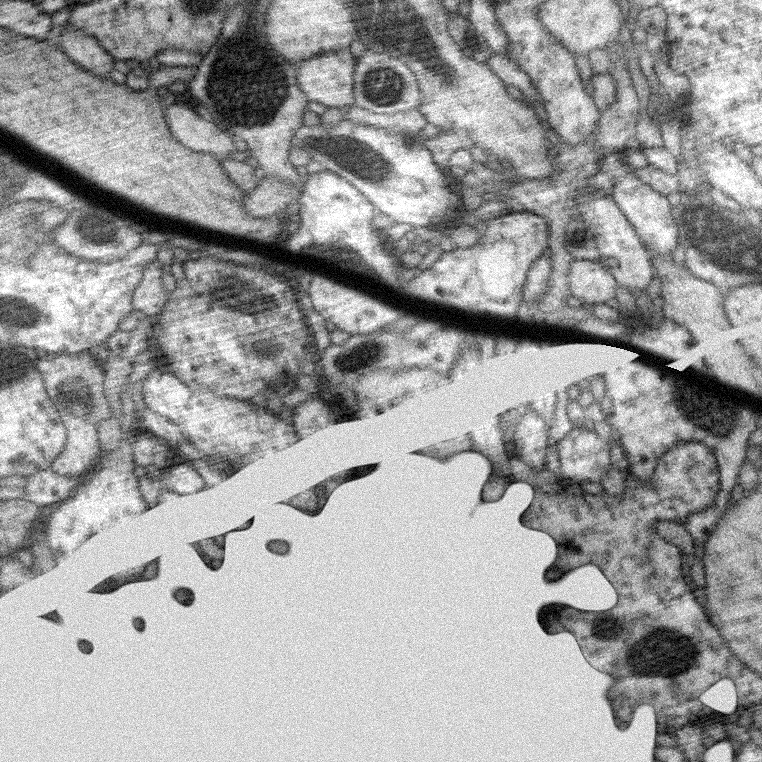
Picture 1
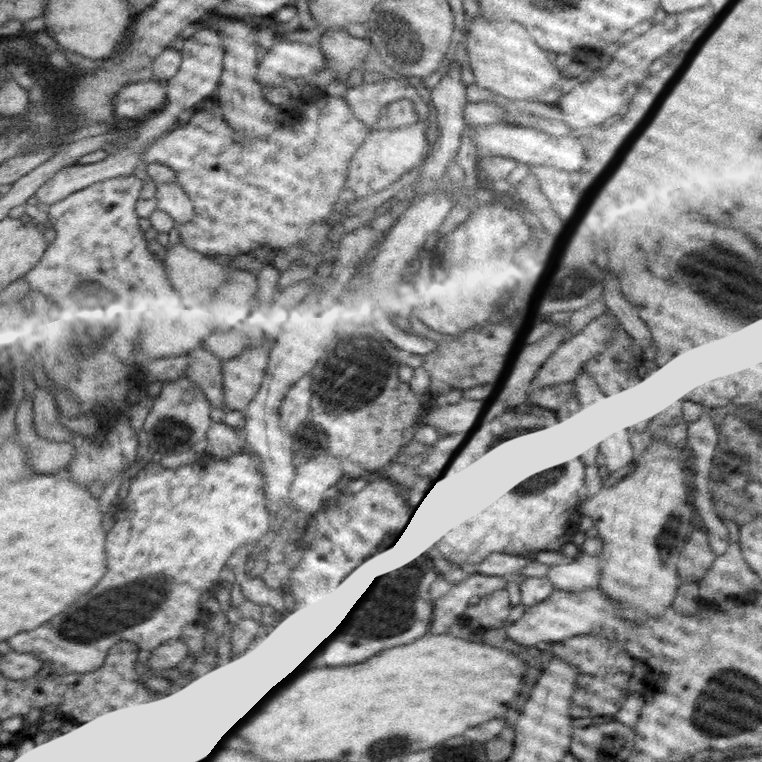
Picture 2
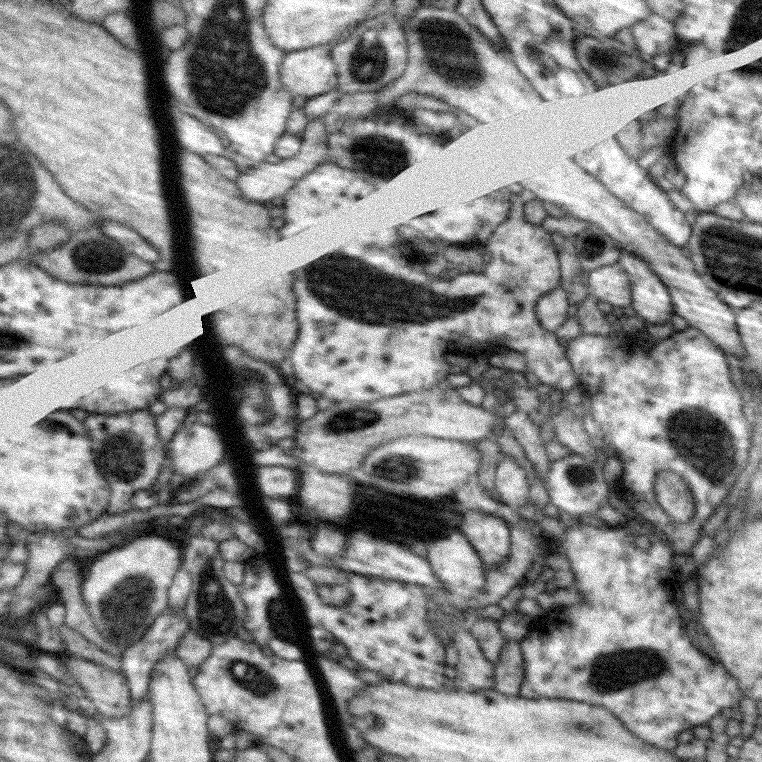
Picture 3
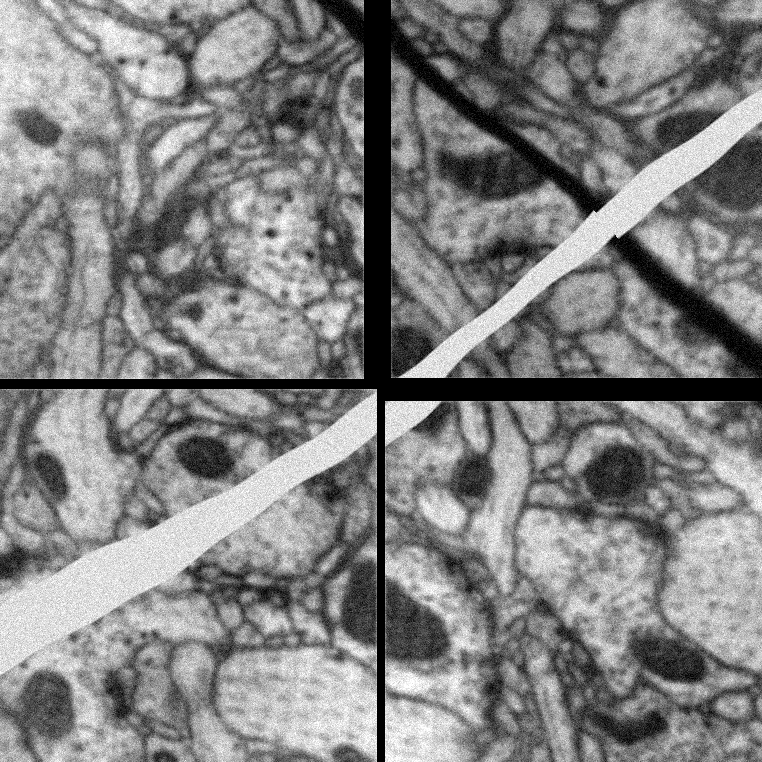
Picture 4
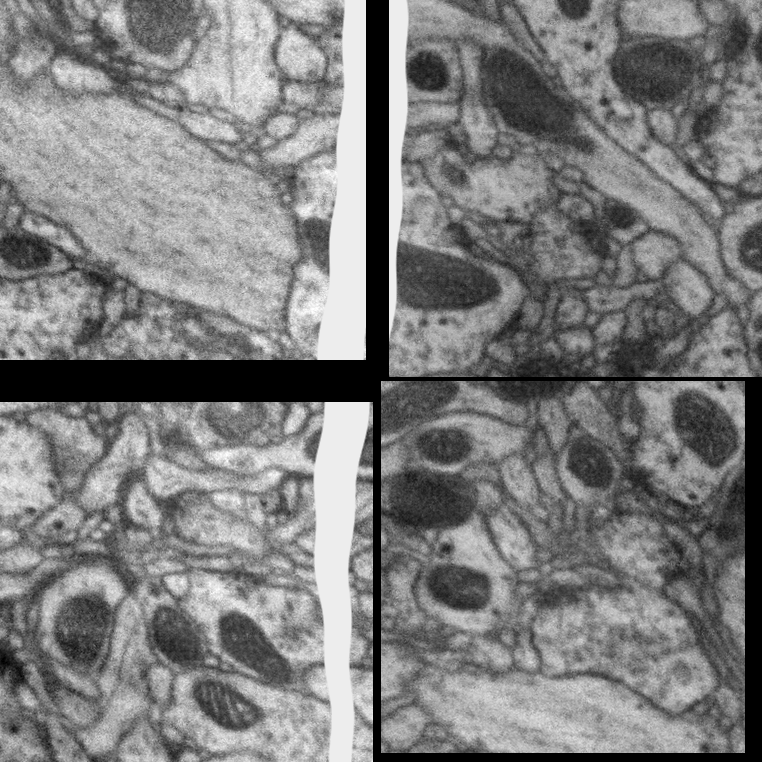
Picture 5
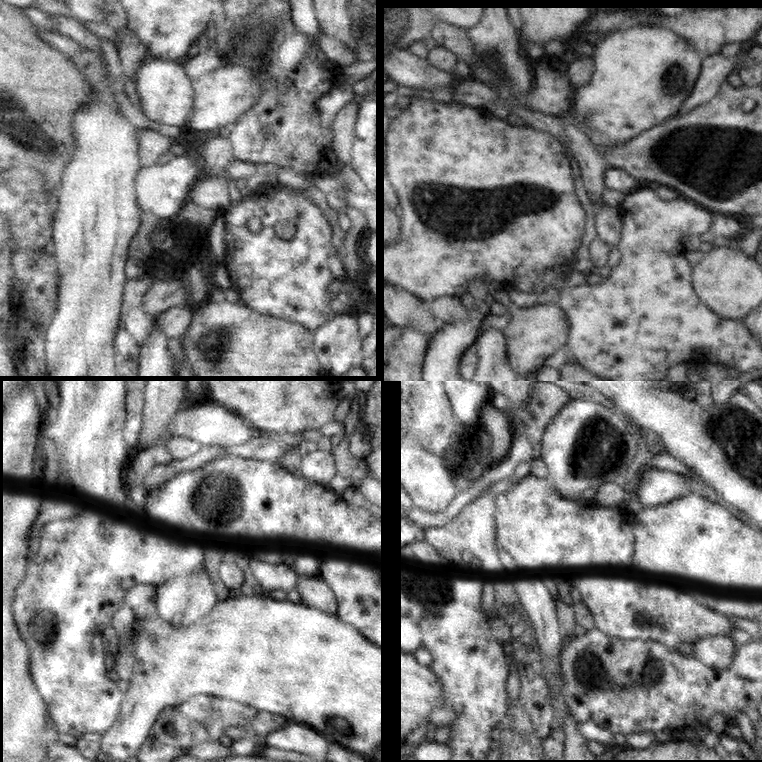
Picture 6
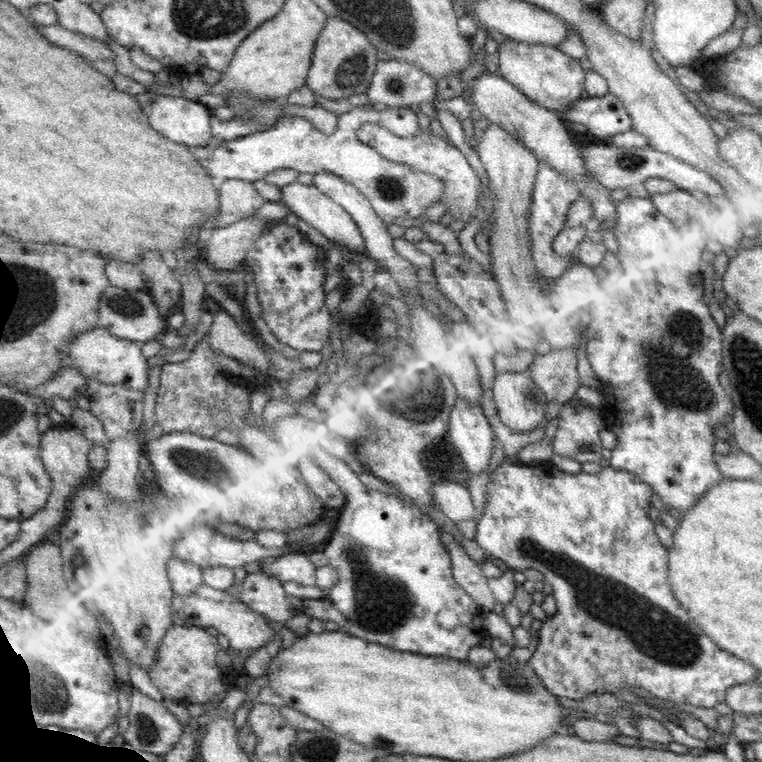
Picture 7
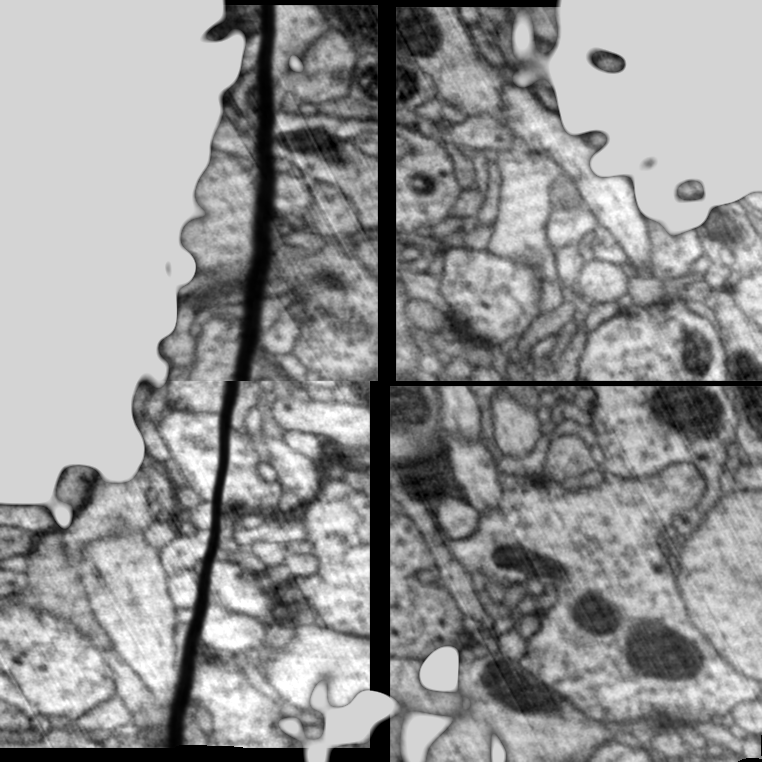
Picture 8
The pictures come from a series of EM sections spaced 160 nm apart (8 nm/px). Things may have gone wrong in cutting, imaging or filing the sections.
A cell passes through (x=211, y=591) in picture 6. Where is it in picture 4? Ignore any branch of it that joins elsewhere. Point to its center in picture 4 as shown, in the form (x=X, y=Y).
(x=194, y=669)

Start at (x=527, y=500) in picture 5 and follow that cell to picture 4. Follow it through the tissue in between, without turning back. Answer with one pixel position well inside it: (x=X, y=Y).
(x=531, y=363)

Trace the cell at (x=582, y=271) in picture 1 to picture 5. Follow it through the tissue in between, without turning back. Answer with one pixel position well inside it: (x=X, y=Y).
(x=654, y=252)

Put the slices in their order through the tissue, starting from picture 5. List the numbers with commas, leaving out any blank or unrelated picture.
5, 3, 1, 8, 7, 2, 4, 6

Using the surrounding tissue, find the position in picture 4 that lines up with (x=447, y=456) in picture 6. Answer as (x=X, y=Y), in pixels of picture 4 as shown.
(x=455, y=469)

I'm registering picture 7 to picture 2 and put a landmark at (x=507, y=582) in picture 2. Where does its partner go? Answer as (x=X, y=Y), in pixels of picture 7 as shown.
(x=254, y=569)

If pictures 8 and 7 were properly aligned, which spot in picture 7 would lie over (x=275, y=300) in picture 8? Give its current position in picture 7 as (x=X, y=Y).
(x=297, y=304)

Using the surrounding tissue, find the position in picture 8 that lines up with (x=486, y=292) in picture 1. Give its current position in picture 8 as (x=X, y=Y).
(x=516, y=295)

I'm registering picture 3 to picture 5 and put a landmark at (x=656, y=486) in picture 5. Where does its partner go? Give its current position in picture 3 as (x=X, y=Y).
(x=658, y=508)

